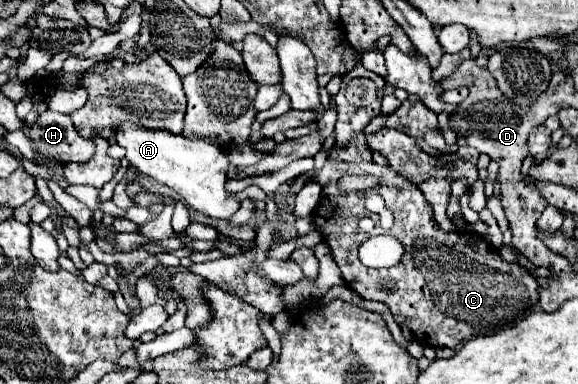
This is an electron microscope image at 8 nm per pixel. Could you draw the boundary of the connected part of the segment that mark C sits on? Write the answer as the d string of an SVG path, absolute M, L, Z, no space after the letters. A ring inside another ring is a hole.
M360 64L344 76L342 88L334 98L338 104L338 122L334 136L338 138L336 144L340 148L332 150L328 160L352 160L352 164L356 164L356 172L352 174L374 174L382 178L382 184L370 192L380 194L386 202L386 208L392 210L394 226L390 230L384 230L384 234L400 238L406 246L406 252L398 266L386 270L370 270L358 260L358 246L368 238L364 232L358 232L358 222L370 214L364 206L368 194L340 194L336 190L336 182L344 174L336 172L332 164L324 164L324 168L314 174L314 180L322 186L322 202L316 208L318 220L314 220L314 224L324 242L328 242L328 246L332 248L334 260L340 266L346 286L360 294L364 300L384 302L394 314L394 320L402 328L408 328L422 346L456 348L470 336L492 334L514 326L518 320L528 316L528 308L532 308L540 298L536 278L520 264L502 260L480 234L468 230L444 232L434 220L432 204L418 190L418 186L414 186L404 176L398 176L394 170L374 164L368 146L362 140L362 130L376 114L380 114L380 100L372 104L372 108L354 108L352 104L348 104L348 100L344 100L346 84L356 76L366 76L376 82L378 90L384 90L384 78L362 68Z

